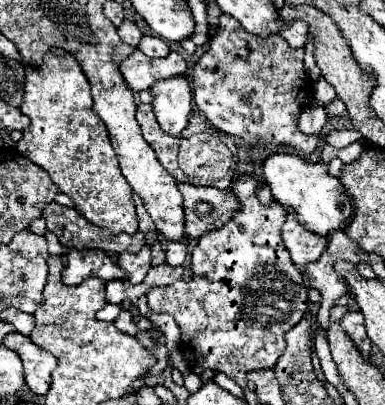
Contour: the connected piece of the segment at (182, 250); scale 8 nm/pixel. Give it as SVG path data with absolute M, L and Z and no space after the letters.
M173 241L167 245L167 263L169 265L183 265L185 263L185 257L187 257L187 243L183 241Z

